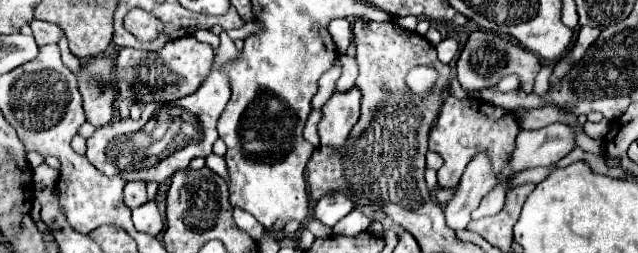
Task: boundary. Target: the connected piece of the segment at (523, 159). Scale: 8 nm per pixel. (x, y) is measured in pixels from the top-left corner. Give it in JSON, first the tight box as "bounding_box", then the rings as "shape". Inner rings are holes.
{"bounding_box":[506,123,576,173],"shape":[[[554,123],[542,129],[522,129],[516,137],[516,147],[508,157],[506,171],[518,173],[532,167],[548,167],[566,157],[576,147],[574,133],[568,125]]]}

